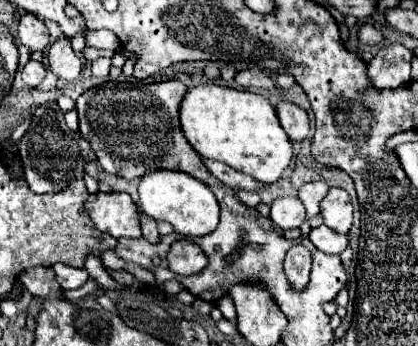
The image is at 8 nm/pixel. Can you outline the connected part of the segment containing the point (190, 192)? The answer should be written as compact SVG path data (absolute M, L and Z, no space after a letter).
M178 171L148 173L146 177L140 179L138 193L140 193L138 207L142 209L142 213L156 221L168 221L174 227L174 231L180 235L202 237L212 233L218 225L220 207L214 193L210 193L206 185L202 185L198 179L186 173L178 173Z

